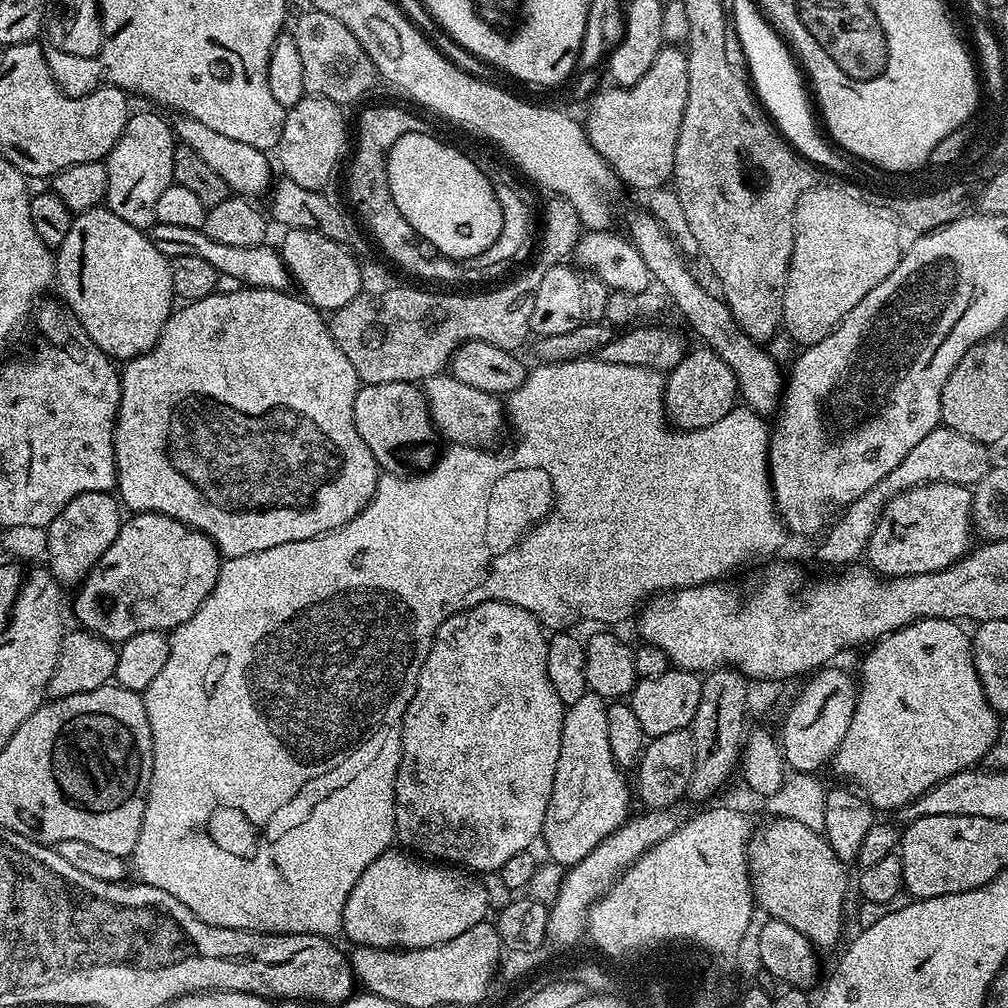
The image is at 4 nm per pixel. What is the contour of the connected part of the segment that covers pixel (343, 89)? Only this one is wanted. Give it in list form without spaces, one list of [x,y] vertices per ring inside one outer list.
[[[307,10],[296,20],[296,29],[290,35],[298,42],[298,54],[302,58],[302,82],[305,93],[309,96],[321,96],[330,102],[347,106],[364,96],[375,84],[378,84],[378,73],[374,62],[362,50],[362,42],[330,14]]]

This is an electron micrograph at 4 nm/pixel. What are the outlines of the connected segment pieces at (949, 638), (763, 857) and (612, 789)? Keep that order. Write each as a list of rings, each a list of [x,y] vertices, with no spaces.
[[[916,620],[913,624],[907,624],[905,628],[899,628],[897,632],[890,632],[887,636],[880,637],[879,640],[875,641],[871,645],[872,648],[868,652],[868,658],[864,662],[864,674],[859,678],[858,684],[858,695],[856,698],[856,709],[854,710],[854,718],[850,718],[850,730],[846,730],[846,738],[842,738],[842,742],[838,746],[838,750],[833,754],[832,759],[830,761],[830,768],[833,768],[834,771],[837,772],[838,775],[841,776],[841,781],[851,782],[859,791],[862,793],[865,800],[868,801],[869,804],[872,805],[873,809],[880,810],[880,808],[893,808],[893,810],[899,810],[901,808],[905,808],[907,804],[910,802],[914,802],[919,796],[921,796],[924,792],[930,790],[938,784],[945,780],[946,778],[950,778],[950,774],[954,774],[955,772],[959,772],[961,768],[970,768],[981,763],[980,760],[989,755],[992,751],[992,743],[996,740],[996,735],[1000,732],[1000,722],[1001,717],[998,715],[996,709],[990,706],[990,702],[986,698],[986,694],[982,690],[982,682],[978,678],[978,670],[974,666],[974,658],[972,657],[972,642],[969,636],[969,633],[964,633],[962,629],[960,629],[961,625],[957,623],[955,620]]]
[[[772,818],[765,828],[757,827],[748,842],[748,874],[752,878],[755,903],[773,920],[794,926],[817,949],[832,948],[840,940],[844,928],[844,899],[848,896],[848,872],[845,861],[834,854],[827,836],[810,830],[790,818]]]
[[[587,691],[582,698],[578,698],[578,702],[567,705],[564,714],[564,725],[562,726],[562,746],[558,754],[558,770],[554,774],[554,790],[550,794],[550,806],[546,810],[546,818],[544,819],[544,830],[542,833],[542,844],[548,847],[547,859],[553,864],[561,866],[571,866],[577,864],[582,858],[586,858],[586,854],[590,854],[590,850],[594,850],[594,846],[598,846],[598,842],[602,842],[602,838],[606,838],[614,830],[618,830],[618,826],[622,826],[630,815],[628,809],[628,792],[630,796],[630,784],[624,781],[625,773],[617,764],[614,754],[610,750],[610,733],[606,730],[606,714],[608,713],[608,704],[598,694]]]

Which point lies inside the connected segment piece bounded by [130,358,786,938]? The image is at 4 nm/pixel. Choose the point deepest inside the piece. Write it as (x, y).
(276, 721)

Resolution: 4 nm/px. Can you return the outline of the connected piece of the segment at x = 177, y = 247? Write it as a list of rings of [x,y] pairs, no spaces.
[[[155,223],[150,229],[150,239],[153,246],[163,256],[182,258],[206,258],[210,266],[219,272],[221,277],[232,280],[240,280],[241,285],[250,288],[273,288],[279,292],[285,291],[290,284],[290,275],[287,265],[281,258],[275,247],[268,248],[267,243],[255,244],[254,246],[226,246],[223,242],[214,242],[203,230],[190,226],[166,226]]]

